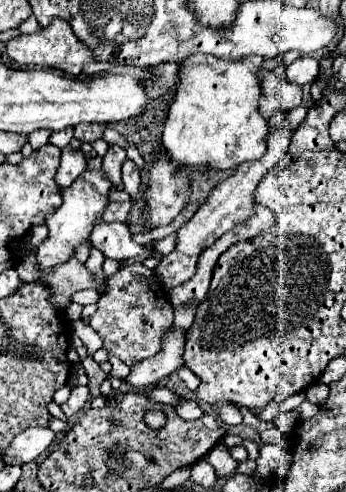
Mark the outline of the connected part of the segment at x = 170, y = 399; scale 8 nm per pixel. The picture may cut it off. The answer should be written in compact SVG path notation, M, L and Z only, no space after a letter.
M154 387L150 393L148 393L148 399L152 401L152 403L168 403L168 405L172 405L174 401L176 401L176 395L170 391L170 389L166 389L166 387Z

